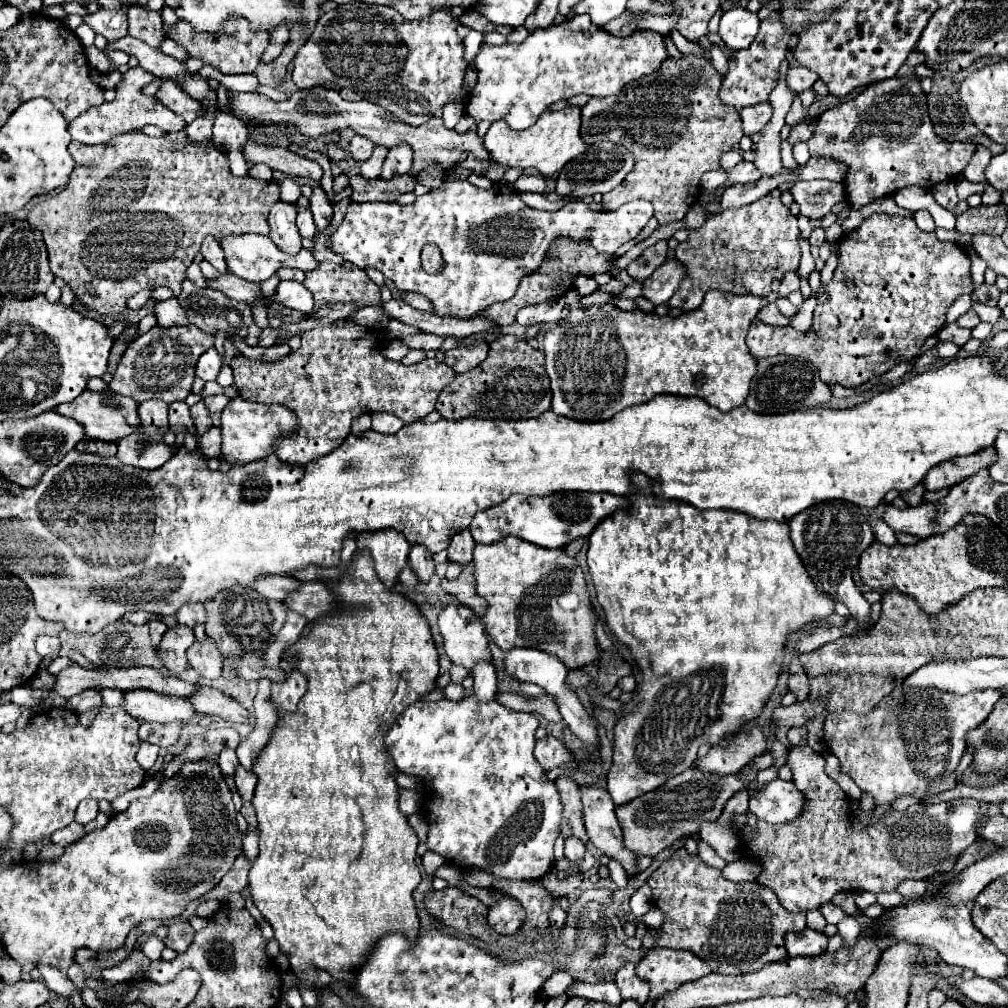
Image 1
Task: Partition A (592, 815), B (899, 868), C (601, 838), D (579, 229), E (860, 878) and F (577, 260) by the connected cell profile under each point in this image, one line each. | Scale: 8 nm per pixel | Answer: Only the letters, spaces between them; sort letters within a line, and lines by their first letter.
A C
B E
D
F

